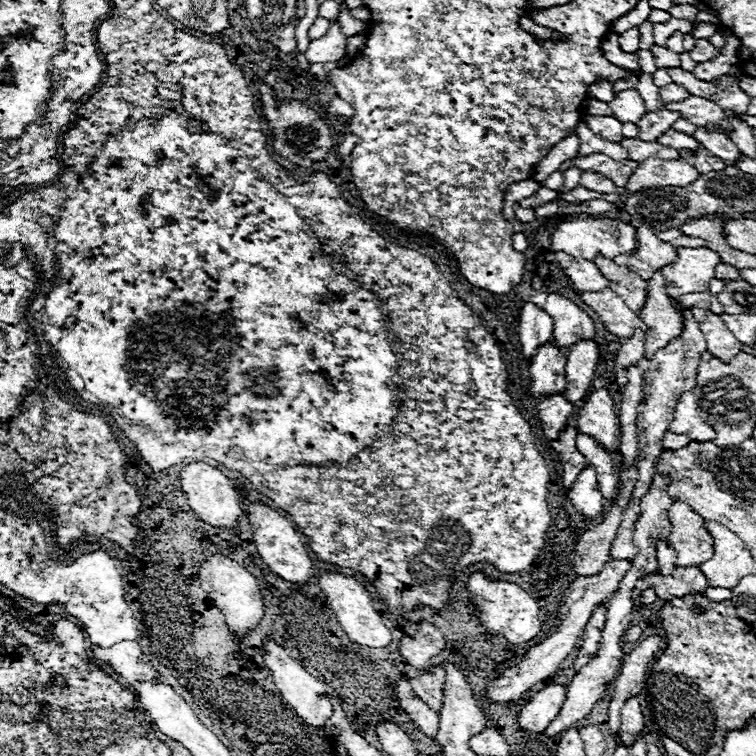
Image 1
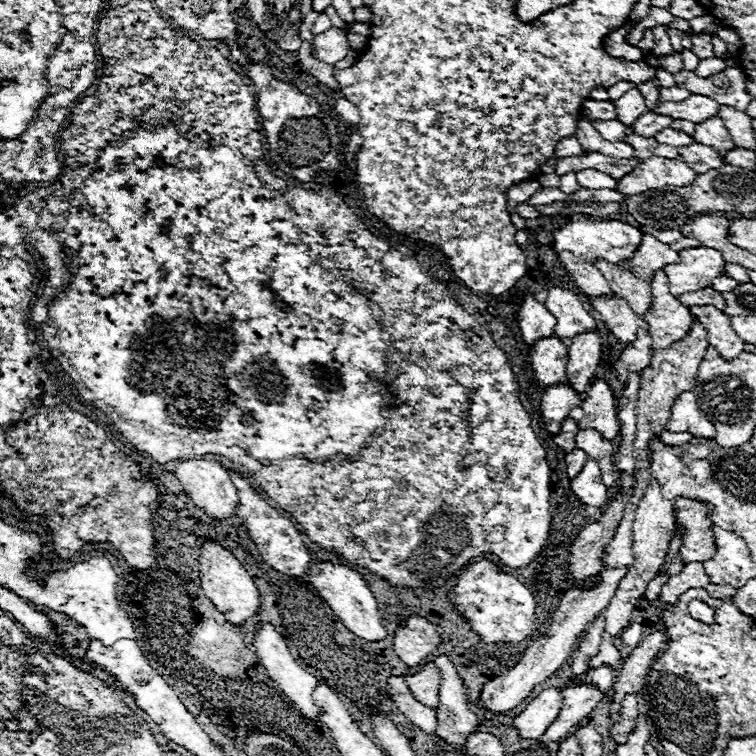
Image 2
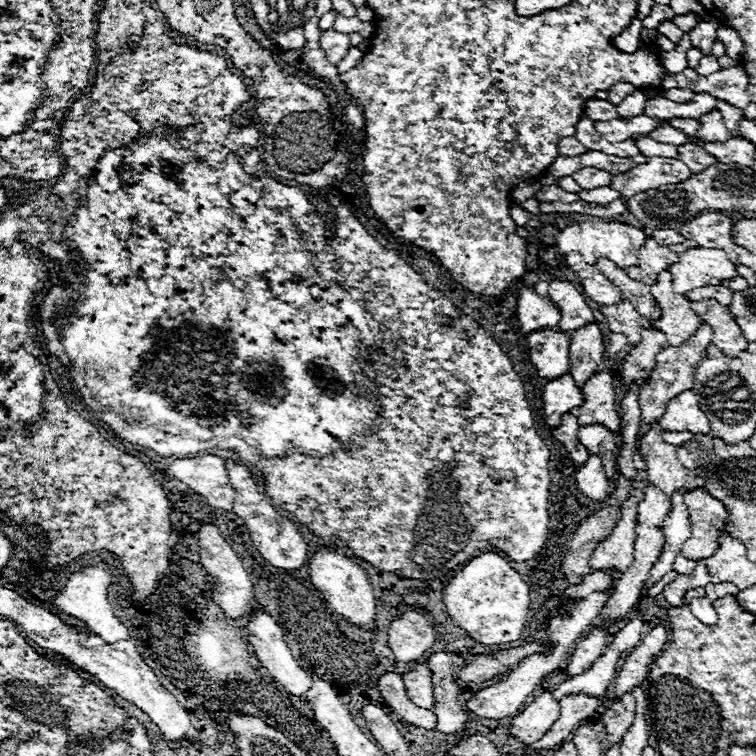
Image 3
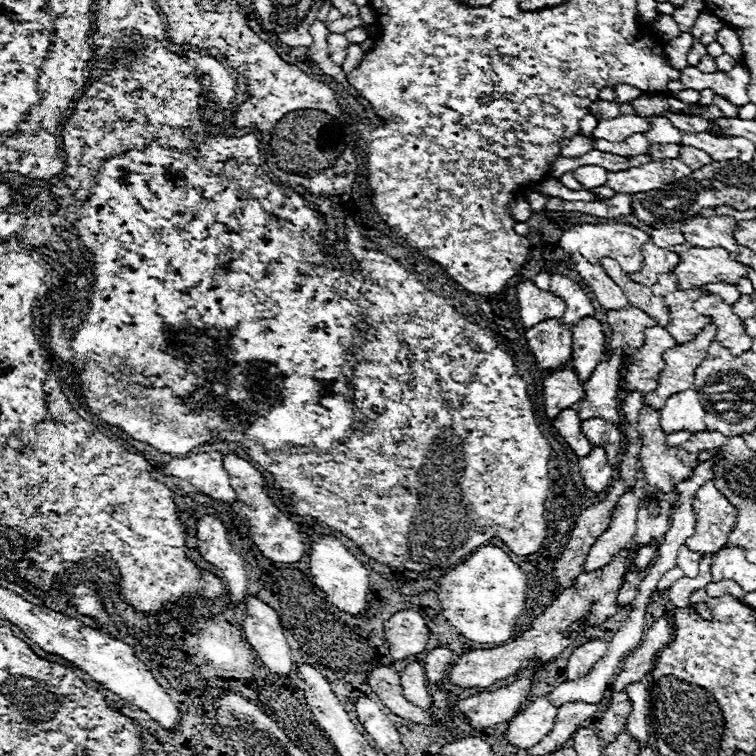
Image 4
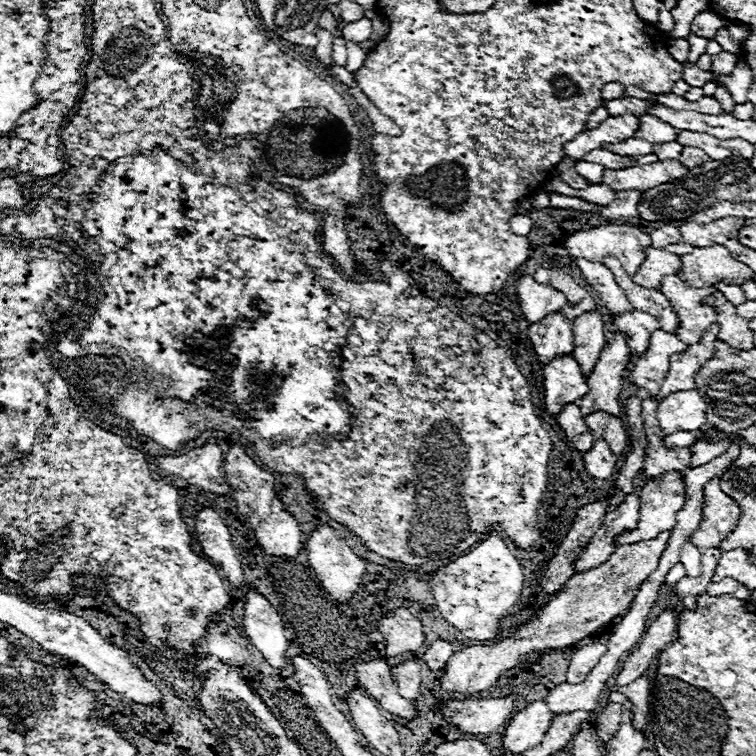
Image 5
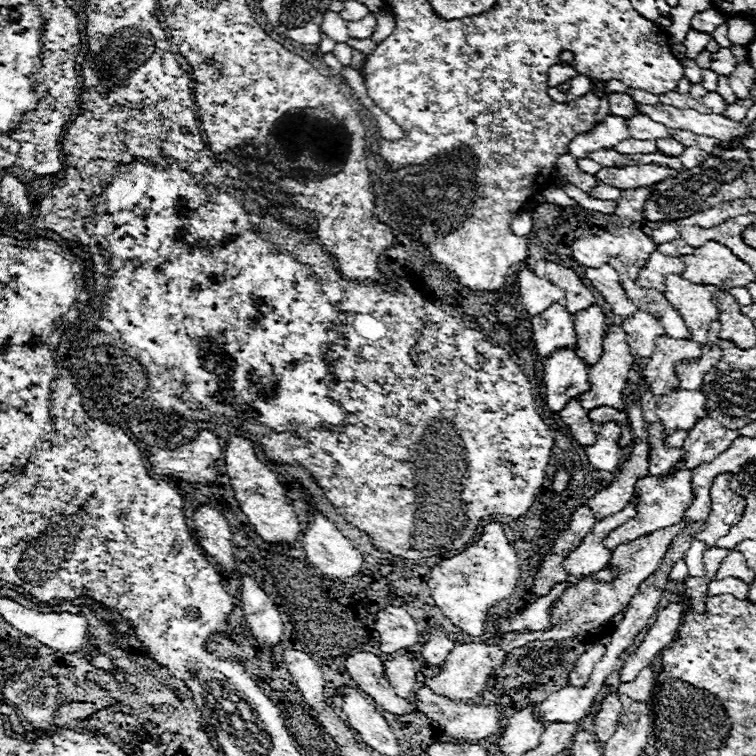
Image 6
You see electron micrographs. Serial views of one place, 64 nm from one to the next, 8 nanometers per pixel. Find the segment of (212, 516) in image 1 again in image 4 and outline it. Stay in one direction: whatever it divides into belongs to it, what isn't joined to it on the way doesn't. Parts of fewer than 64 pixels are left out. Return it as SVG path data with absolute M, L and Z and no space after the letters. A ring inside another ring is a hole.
M198 452L188 458L172 458L162 472L166 476L176 476L198 486L204 494L210 494L214 500L232 504L236 498L230 478L222 466L220 452Z

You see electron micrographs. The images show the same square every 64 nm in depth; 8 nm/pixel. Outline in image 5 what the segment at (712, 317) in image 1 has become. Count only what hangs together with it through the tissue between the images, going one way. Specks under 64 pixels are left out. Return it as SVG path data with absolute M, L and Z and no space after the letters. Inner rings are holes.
M722 292L710 294L708 304L712 304L718 312L718 324L720 324L718 338L720 340L724 340L736 350L748 350L754 346L752 342L754 332L748 328L748 320L736 314L736 306L728 302Z

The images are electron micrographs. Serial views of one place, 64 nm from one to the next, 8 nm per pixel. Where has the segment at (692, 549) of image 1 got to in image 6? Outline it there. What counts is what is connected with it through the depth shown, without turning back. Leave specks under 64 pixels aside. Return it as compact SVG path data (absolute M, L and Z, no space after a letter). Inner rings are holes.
M718 474L712 482L712 514L706 520L704 528L696 534L696 540L714 546L718 538L726 536L732 526L736 526L746 508L746 500L730 490L732 474Z

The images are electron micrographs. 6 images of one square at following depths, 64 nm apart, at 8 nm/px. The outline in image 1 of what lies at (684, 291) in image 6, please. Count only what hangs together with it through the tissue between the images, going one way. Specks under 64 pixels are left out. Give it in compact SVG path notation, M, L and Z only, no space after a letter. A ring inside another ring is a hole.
M654 272L648 280L648 300L640 310L640 318L648 324L646 330L646 358L664 348L670 340L678 338L684 328L684 316L666 294L662 272Z

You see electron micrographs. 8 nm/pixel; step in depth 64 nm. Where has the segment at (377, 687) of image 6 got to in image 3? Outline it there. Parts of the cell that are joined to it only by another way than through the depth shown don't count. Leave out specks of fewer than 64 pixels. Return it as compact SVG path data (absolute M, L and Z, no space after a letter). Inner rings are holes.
M394 672L382 674L378 678L378 690L380 690L382 698L388 702L388 706L408 724L414 724L414 726L420 726L426 730L432 730L436 726L436 716L432 710L420 708L412 700L408 700L400 674L394 674Z

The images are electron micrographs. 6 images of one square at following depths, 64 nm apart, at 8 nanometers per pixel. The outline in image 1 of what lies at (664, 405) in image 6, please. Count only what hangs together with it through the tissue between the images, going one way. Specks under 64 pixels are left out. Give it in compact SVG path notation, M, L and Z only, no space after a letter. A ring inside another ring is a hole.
M684 392L674 408L674 420L668 428L670 432L676 434L686 434L690 440L706 442L714 440L716 432L712 426L708 426L700 416L698 416L698 402L692 392Z

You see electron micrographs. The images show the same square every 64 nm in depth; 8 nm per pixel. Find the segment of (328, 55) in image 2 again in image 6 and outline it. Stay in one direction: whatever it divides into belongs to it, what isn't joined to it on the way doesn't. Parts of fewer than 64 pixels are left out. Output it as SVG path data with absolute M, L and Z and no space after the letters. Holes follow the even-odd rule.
M338 42L338 44L336 44L334 56L336 56L344 66L350 66L350 64L352 64L352 48L350 48L346 42Z

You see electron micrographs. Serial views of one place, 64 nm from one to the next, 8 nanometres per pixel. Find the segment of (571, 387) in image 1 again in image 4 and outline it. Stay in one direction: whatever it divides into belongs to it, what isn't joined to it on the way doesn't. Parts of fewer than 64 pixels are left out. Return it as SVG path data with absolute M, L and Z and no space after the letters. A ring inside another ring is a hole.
M586 316L572 326L572 360L570 364L576 368L580 382L586 382L594 372L596 364L604 358L606 338L602 332L602 324L594 316Z

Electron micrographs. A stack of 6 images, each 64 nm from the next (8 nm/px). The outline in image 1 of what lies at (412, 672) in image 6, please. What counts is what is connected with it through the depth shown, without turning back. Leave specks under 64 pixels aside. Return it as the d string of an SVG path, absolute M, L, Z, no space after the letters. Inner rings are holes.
M430 666L422 676L410 678L408 682L412 684L412 690L420 700L424 700L434 712L440 710L442 706L442 686L446 680L446 672L442 666Z

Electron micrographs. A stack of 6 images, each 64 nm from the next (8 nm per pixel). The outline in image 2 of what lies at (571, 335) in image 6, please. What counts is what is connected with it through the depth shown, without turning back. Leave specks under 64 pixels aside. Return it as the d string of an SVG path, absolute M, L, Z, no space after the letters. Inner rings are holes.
M558 336L538 338L530 346L530 364L538 378L546 386L554 382L566 382L566 362L568 348Z

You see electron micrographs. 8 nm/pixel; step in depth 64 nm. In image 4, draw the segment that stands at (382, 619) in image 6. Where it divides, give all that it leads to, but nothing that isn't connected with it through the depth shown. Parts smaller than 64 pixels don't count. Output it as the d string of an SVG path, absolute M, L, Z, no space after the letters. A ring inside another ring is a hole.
M400 610L384 622L384 638L390 644L390 656L404 660L420 654L428 642L428 626L414 610Z

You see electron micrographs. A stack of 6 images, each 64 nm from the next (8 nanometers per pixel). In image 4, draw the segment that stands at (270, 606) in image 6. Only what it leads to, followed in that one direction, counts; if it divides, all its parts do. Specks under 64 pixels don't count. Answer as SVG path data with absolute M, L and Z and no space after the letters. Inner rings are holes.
M256 596L246 598L244 636L270 672L278 676L294 674L296 666L290 656L290 646L286 642L280 616Z

